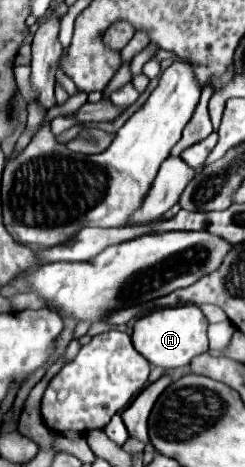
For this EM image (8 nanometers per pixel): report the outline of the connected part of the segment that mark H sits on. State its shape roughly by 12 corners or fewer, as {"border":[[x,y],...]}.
{"border":[[196,305],[156,309],[132,343],[152,365],[176,369],[208,351]]}

